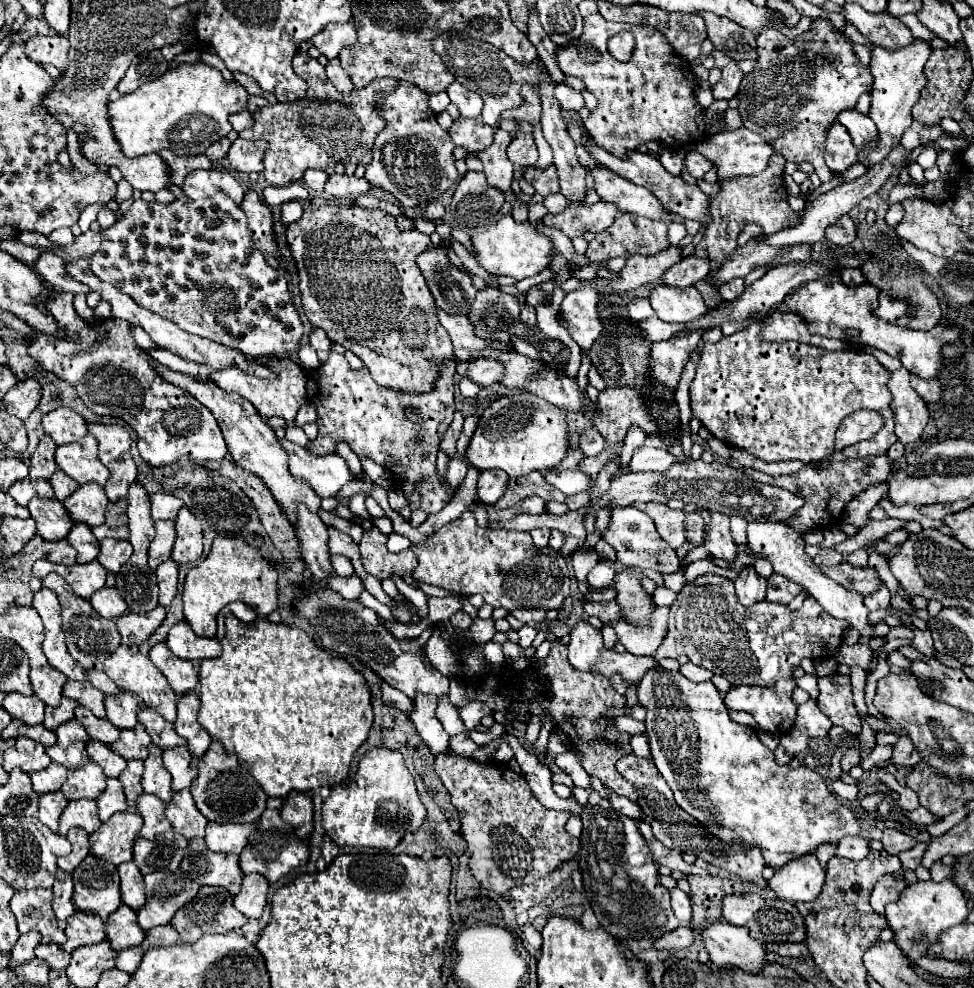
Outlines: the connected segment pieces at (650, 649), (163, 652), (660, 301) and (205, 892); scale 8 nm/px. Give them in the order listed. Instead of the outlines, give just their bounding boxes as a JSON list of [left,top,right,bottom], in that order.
[[614,608,668,656],[148,642,198,696],[650,288,708,322],[172,886,248,944]]

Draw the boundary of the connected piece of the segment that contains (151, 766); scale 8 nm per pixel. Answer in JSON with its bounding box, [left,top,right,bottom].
[142,744,172,802]

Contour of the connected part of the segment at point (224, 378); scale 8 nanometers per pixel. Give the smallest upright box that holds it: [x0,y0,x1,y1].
[210,360,307,428]

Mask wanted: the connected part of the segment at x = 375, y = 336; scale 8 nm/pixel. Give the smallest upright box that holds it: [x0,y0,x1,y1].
[288,204,454,392]

